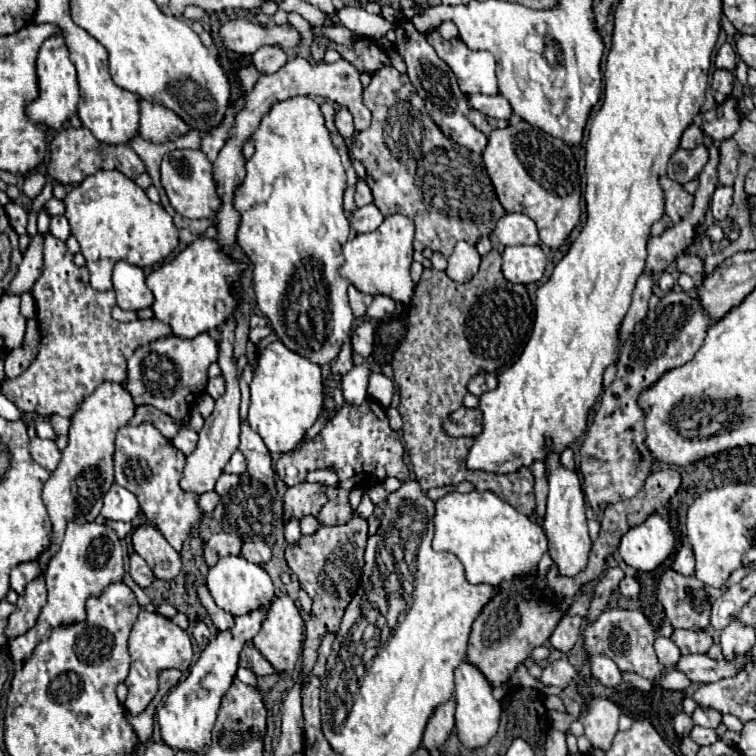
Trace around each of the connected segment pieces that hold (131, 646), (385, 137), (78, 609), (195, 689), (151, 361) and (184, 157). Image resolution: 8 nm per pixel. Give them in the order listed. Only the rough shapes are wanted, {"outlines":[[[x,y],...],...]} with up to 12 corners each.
{"outlines":[[[140,611],[130,639],[126,709],[142,713],[158,673],[186,671],[192,643],[160,613]],[[372,73],[350,151],[413,248],[450,257],[494,229],[482,161],[408,75]],[[70,523],[46,571],[48,603],[8,639],[26,661],[54,627],[82,623],[86,599],[122,581],[104,523]],[[270,605],[216,635],[158,711],[174,751],[206,753],[238,655]],[[208,333],[136,349],[126,389],[184,423],[218,359]],[[200,149],[162,159],[162,185],[188,219],[220,207],[212,163]]]}

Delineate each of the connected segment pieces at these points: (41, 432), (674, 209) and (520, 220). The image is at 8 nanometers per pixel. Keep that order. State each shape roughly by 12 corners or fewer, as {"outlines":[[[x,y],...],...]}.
{"outlines":[[[34,421],[40,439],[58,439],[50,423]],[[670,177],[660,187],[666,213],[652,225],[654,237],[676,225],[692,211],[694,197]],[[506,213],[494,233],[502,245],[540,243],[536,223]]]}

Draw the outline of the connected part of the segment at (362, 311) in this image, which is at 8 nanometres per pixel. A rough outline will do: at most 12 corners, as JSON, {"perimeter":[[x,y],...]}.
{"perimeter":[[348,287],[350,309],[354,317],[364,317],[372,295]]}

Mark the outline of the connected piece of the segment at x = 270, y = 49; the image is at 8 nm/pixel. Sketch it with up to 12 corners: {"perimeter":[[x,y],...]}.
{"perimeter":[[264,45],[252,61],[264,73],[276,73],[286,63],[278,45]]}

